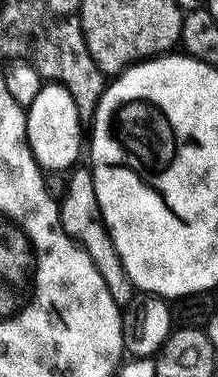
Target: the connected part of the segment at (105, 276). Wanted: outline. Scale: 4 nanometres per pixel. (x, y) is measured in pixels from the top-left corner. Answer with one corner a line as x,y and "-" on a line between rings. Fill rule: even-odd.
73,168
67,174
64,182
64,191
58,201
60,222
66,235
70,235
70,239
74,239
84,246
90,259
94,259
94,267
98,267
100,281
114,299
114,303
121,307
131,306
133,304
132,296
137,296
138,290
132,284
130,275
126,275
126,267
122,267
122,259
118,259
118,251
112,245
108,228
102,219
102,211
98,207
98,195
94,195
94,179
91,168
80,168

